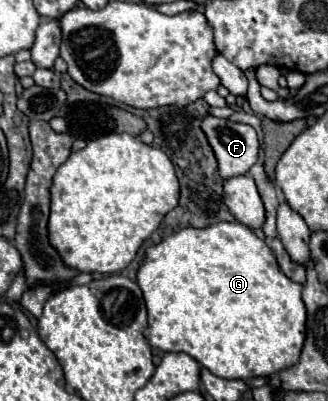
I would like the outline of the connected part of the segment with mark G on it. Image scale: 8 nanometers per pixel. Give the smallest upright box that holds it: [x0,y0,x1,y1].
[136,222,306,380]

